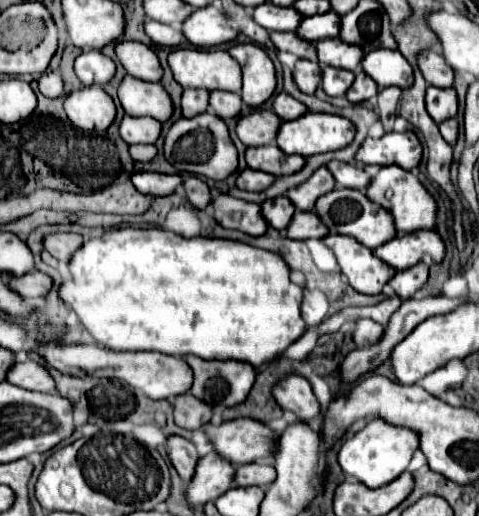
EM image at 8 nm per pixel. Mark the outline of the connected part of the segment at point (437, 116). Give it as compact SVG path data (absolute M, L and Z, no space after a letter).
M427 87L427 97L425 97L427 113L435 123L441 123L449 117L455 117L457 113L457 95L455 89L437 89L437 87Z

